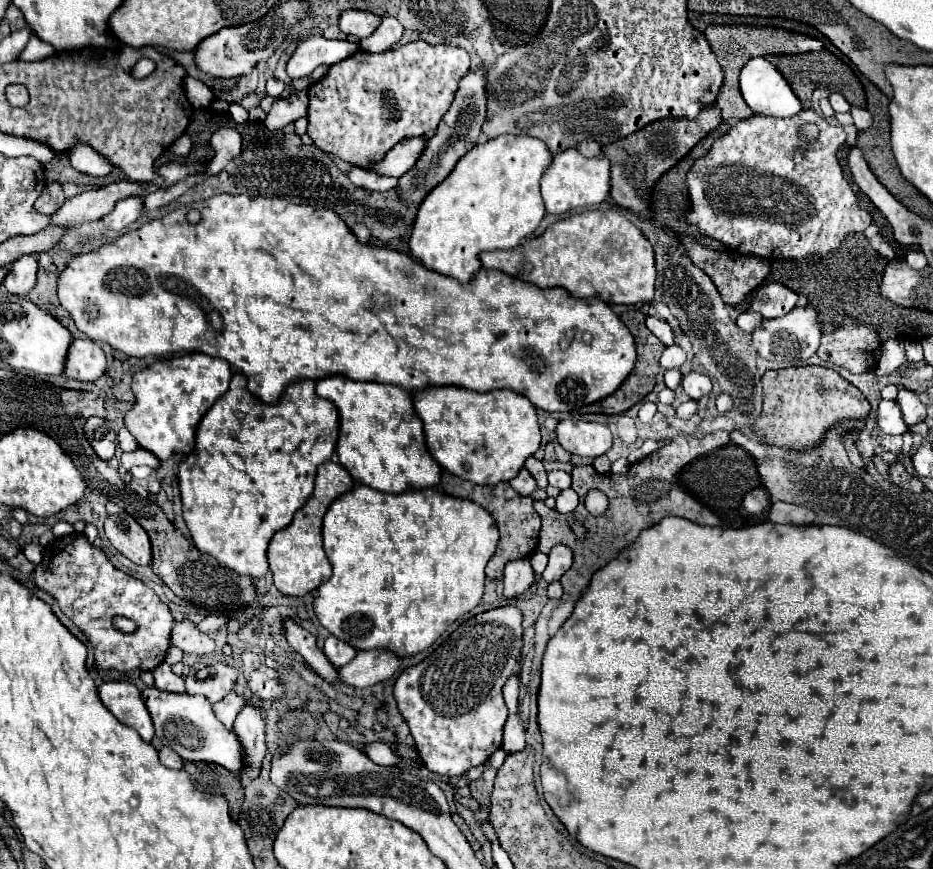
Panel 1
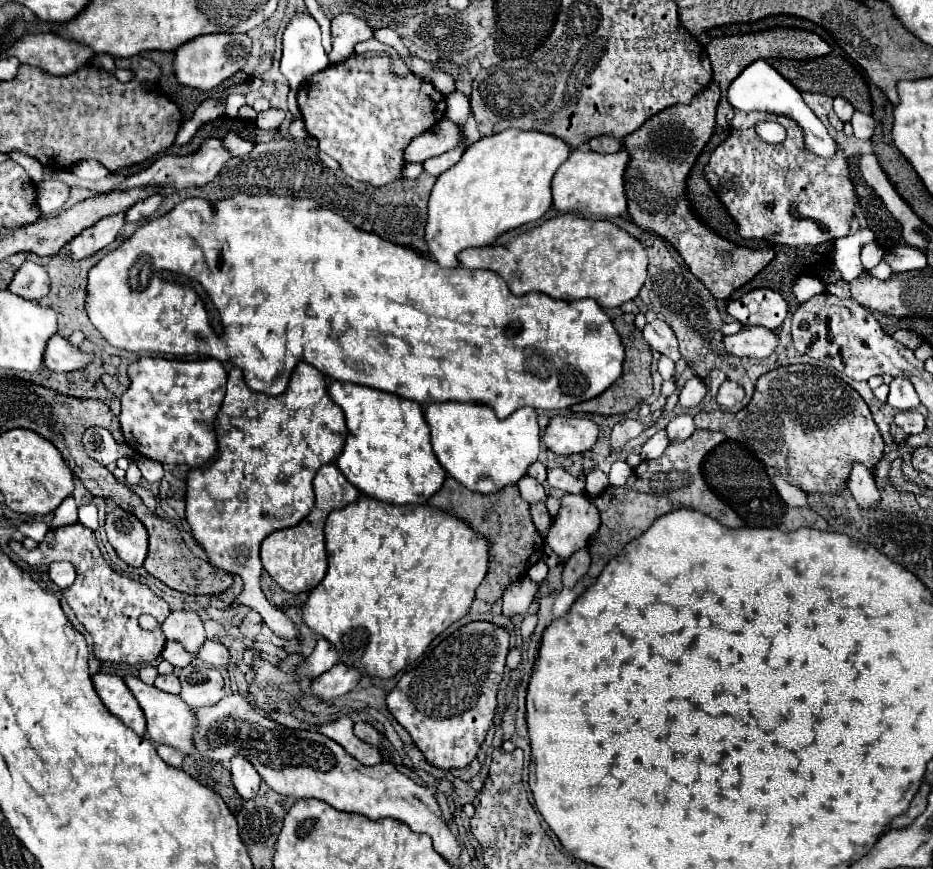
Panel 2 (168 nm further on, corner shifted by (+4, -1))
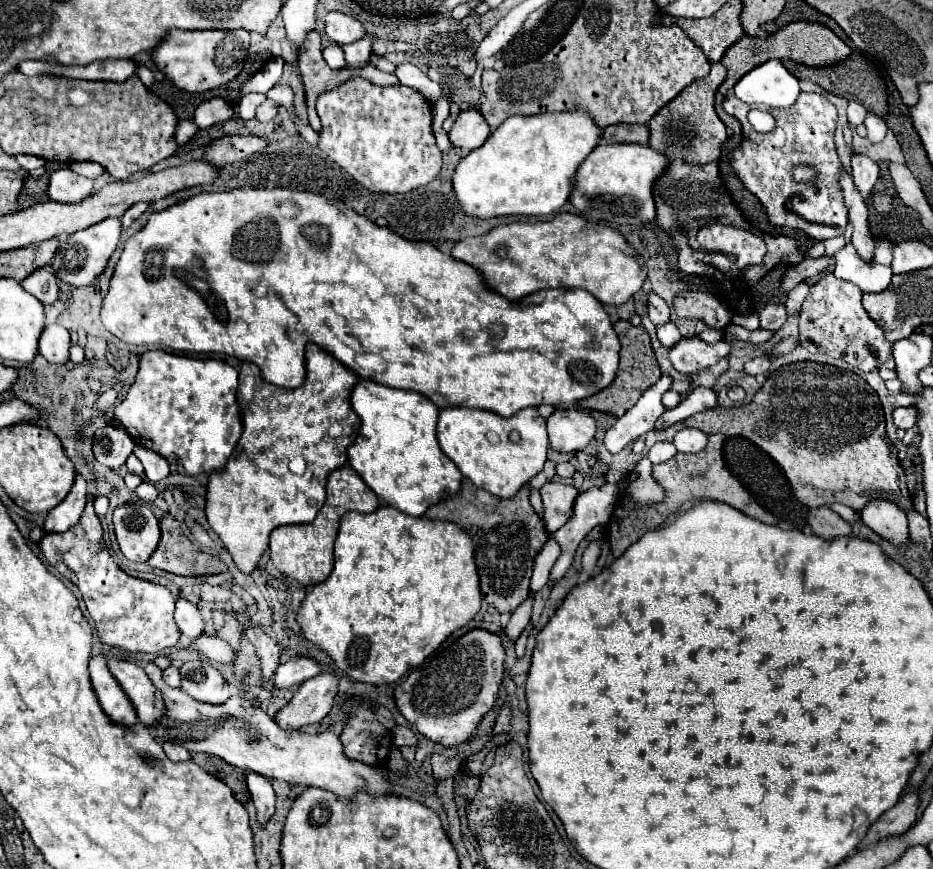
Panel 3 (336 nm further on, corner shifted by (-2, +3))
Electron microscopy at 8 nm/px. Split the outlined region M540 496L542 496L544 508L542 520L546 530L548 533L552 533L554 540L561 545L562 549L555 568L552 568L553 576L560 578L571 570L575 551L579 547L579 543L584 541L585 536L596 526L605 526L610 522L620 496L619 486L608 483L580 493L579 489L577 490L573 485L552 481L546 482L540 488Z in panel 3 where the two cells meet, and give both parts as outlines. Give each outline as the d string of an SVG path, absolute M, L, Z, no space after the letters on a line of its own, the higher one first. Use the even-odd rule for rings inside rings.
M556 481L546 482L540 488L544 508L542 520L548 533L554 533L569 521L579 494L579 489L575 486Z
M604 484L603 486L592 487L585 492L581 492L577 499L575 499L575 505L573 506L573 515L559 530L552 533L554 540L561 545L562 553L557 559L555 568L553 569L553 576L557 578L563 577L572 568L572 561L575 555L576 549L579 547L579 543L584 541L585 536L589 534L596 526L607 525L612 518L612 514L615 511L616 503L619 499L619 486L616 484Z

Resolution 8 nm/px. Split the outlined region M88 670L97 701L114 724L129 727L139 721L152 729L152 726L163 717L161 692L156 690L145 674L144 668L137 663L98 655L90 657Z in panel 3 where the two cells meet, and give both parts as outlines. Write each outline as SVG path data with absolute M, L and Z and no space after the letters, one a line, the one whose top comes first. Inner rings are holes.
M107 656L90 657L88 663L91 686L103 712L114 724L129 727L137 723L138 718L129 698L115 681L107 668Z
M107 658L106 663L109 672L123 689L124 695L129 698L138 721L152 729L152 726L163 717L161 692L156 690L144 668L137 663L113 658Z

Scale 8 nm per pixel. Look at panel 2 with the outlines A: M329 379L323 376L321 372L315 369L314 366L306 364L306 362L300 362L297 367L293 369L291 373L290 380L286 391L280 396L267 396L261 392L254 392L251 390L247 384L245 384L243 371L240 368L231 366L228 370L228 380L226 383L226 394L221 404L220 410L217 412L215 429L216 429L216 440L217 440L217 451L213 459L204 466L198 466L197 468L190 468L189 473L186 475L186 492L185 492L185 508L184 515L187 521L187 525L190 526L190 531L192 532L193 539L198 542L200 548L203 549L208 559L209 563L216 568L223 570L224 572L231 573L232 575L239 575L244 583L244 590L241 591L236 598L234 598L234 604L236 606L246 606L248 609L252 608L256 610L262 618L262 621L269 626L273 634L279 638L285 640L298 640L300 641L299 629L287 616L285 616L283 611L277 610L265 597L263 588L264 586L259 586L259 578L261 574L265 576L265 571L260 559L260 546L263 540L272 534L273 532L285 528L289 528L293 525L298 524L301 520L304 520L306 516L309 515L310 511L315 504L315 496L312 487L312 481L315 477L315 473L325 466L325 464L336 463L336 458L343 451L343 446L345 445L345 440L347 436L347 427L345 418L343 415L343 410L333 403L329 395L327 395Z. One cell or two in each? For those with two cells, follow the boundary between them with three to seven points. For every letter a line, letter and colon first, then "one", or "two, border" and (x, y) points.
A: one

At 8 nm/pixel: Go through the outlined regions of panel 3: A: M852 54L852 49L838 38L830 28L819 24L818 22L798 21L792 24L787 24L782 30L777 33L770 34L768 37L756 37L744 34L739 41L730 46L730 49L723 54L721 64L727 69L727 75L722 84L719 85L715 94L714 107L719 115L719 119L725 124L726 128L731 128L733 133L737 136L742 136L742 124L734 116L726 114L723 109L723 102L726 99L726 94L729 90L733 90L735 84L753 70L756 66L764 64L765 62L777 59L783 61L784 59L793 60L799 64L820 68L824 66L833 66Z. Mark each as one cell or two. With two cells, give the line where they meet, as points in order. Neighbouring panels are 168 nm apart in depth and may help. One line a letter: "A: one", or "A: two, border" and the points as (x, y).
A: one

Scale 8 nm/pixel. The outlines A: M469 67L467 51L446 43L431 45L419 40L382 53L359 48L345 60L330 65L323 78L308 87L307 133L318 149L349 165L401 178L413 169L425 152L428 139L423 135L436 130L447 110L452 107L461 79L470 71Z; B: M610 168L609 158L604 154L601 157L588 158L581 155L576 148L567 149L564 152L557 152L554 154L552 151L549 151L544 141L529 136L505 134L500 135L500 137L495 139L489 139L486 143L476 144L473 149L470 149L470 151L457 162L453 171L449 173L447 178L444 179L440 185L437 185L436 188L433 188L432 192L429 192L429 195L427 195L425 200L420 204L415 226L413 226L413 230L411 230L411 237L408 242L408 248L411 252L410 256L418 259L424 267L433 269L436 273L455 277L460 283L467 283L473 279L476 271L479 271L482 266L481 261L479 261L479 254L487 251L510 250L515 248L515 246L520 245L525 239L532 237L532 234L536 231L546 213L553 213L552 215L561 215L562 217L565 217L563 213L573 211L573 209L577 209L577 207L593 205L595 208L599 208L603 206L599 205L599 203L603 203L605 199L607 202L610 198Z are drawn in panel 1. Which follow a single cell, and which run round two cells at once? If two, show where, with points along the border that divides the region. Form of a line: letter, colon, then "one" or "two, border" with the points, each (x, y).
A: two, border (422, 136), (412, 136), (397, 142), (371, 169)
B: two, border (554, 154), (551, 163), (542, 174), (539, 182), (539, 190), (546, 212)

